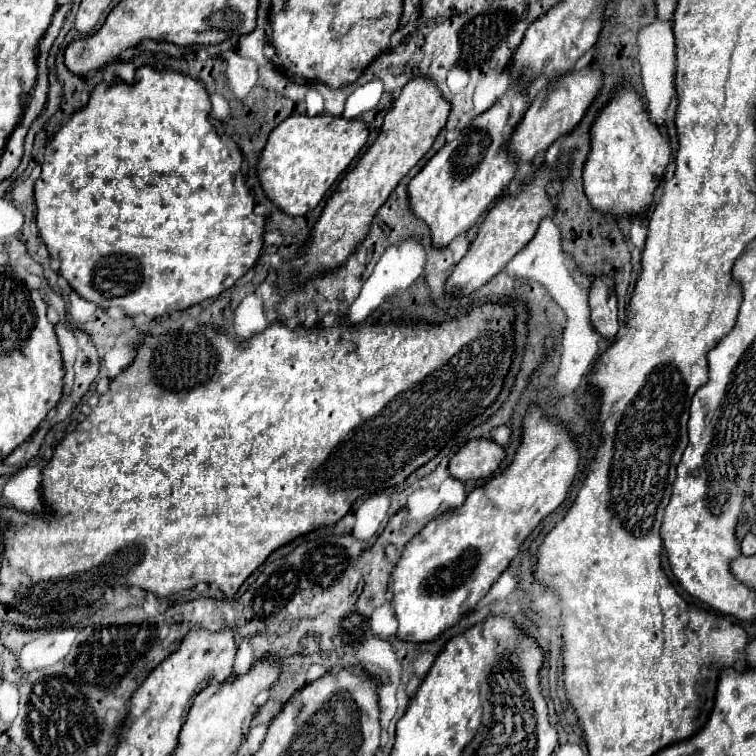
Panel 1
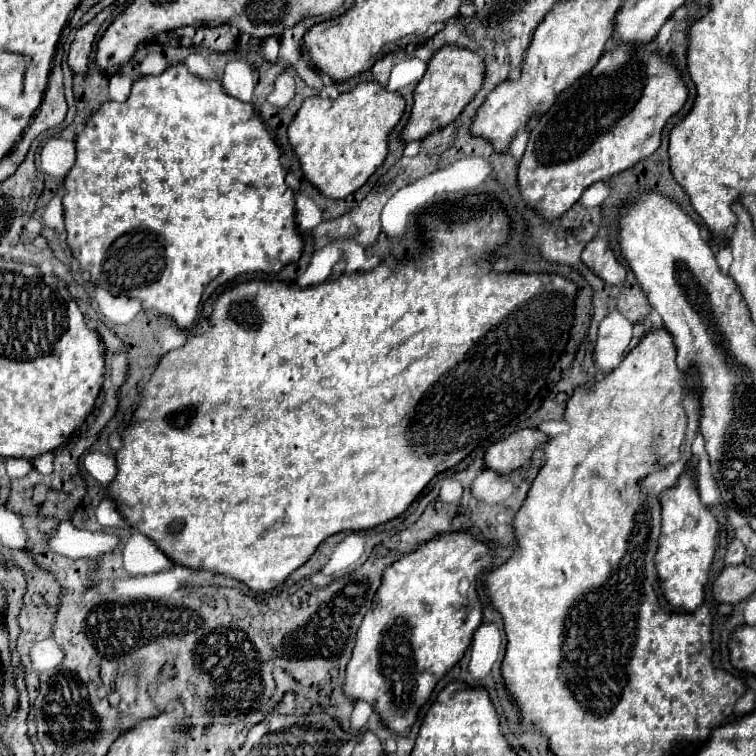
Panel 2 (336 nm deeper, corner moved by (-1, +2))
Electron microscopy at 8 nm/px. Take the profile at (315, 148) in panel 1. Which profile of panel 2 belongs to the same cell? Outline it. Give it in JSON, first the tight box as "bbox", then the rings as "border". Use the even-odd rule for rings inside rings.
{"bbox":[287,82,405,198],"border":[[[363,82],[339,98],[307,98],[287,128],[289,144],[305,178],[327,198],[345,198],[359,190],[387,156],[387,138],[399,122],[405,102],[377,82]]]}

